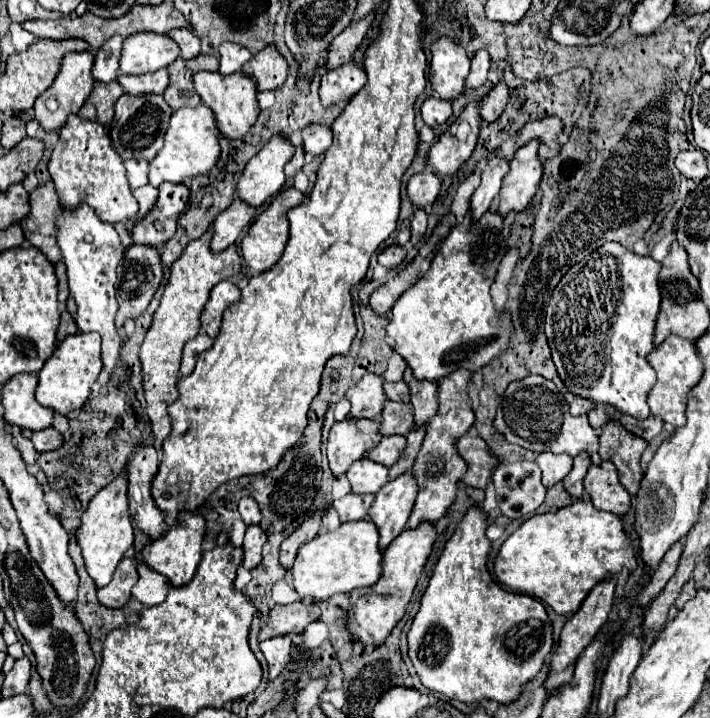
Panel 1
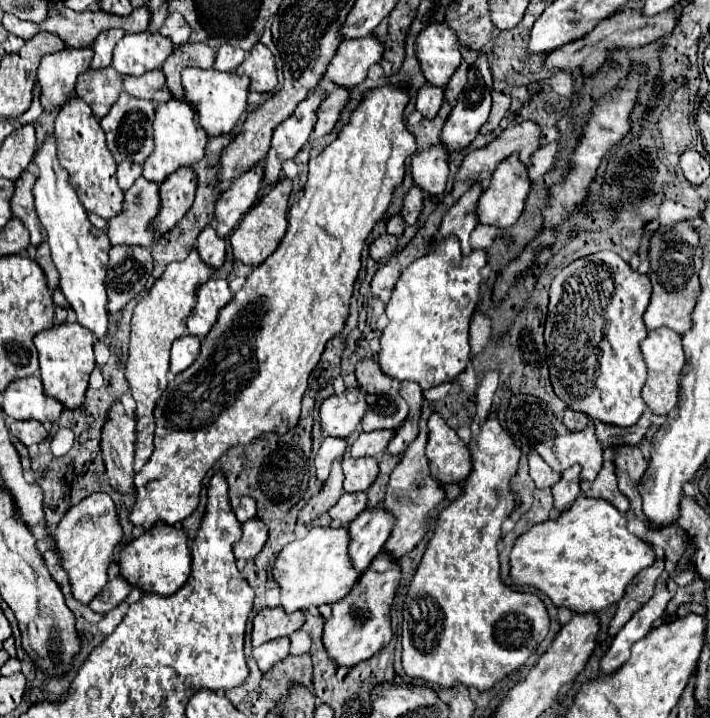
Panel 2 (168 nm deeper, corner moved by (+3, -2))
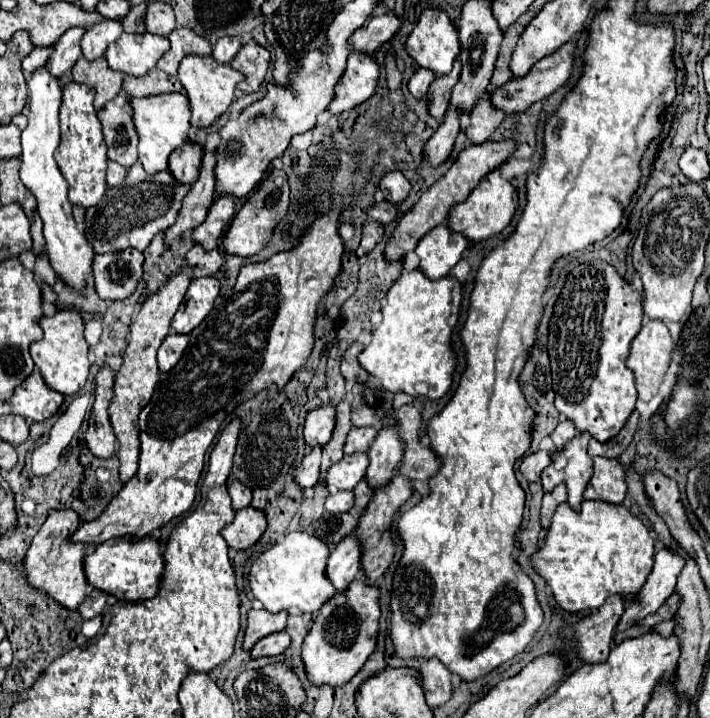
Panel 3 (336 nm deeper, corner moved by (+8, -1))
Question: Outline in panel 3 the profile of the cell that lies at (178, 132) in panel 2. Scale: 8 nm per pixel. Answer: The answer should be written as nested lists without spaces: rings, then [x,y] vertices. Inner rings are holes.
[[[183,93],[169,95],[147,95],[147,97],[129,97],[129,105],[133,111],[135,131],[139,135],[139,161],[147,169],[147,173],[159,173],[167,169],[167,159],[173,149],[187,141],[191,111],[189,101]]]

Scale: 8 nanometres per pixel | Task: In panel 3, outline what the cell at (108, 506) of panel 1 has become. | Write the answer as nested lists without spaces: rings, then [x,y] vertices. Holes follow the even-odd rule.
[[[51,511],[39,533],[33,537],[31,547],[23,559],[27,583],[39,593],[47,593],[65,609],[77,609],[89,587],[83,579],[83,557],[87,545],[67,541],[67,537],[79,527],[79,523],[81,521],[77,519],[77,513],[73,511]]]

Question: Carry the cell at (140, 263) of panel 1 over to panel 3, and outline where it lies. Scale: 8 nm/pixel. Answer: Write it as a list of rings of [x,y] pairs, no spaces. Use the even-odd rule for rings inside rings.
[[[137,249],[95,255],[93,259],[95,291],[105,301],[127,299],[135,291],[143,275],[141,265],[143,265],[143,253],[139,253]]]

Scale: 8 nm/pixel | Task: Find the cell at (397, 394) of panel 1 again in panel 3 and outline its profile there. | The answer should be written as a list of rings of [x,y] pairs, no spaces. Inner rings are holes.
[[[355,341],[345,353],[343,353],[343,359],[341,359],[341,373],[343,377],[349,381],[349,383],[357,383],[357,381],[367,381],[369,379],[369,373],[359,365],[357,361],[357,355],[363,351],[363,345],[359,341]]]

